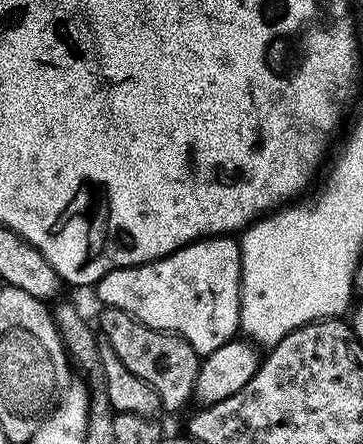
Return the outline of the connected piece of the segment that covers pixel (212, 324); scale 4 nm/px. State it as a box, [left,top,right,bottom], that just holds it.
[94,235,241,357]

